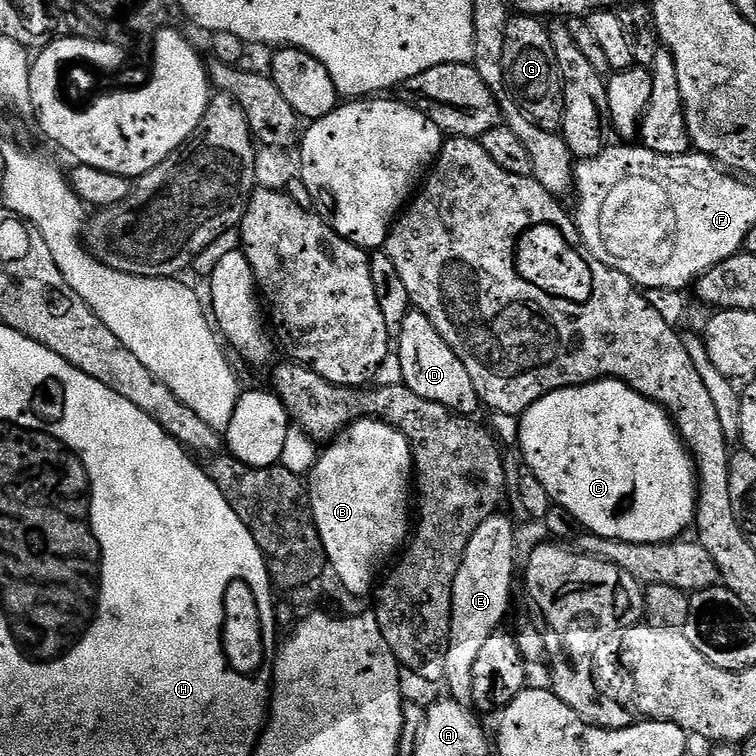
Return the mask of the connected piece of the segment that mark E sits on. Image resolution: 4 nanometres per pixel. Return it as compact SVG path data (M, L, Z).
M499 512L486 518L486 521L482 522L482 525L475 530L470 542L467 543L466 554L463 555L462 564L458 568L458 574L455 575L454 586L452 587L450 642L447 644L446 674L443 681L445 686L448 686L449 697L467 708L473 705L474 663L487 639L499 631L503 625L501 622L510 606L514 582L516 532L511 520L504 515L505 513Z

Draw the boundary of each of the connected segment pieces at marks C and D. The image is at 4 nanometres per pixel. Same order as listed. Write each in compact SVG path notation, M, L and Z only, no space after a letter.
M595 380L592 384L581 384L578 388L563 388L557 392L546 394L538 402L531 404L519 417L520 422L520 443L518 452L524 455L524 460L528 463L527 471L542 486L546 486L546 494L550 494L553 505L558 508L570 510L574 514L576 521L580 523L581 529L585 533L611 540L621 540L622 542L638 542L639 544L666 544L670 540L683 537L684 532L693 527L696 519L696 494L698 491L698 481L696 469L692 462L692 457L688 455L688 450L680 439L672 417L659 408L652 400L647 400L642 394L638 394L630 386L626 386L621 380Z
M415 310L408 311L398 343L400 343L398 355L402 362L403 384L414 390L418 398L438 402L457 416L472 418L477 415L476 411L481 411L482 405L474 390L474 382L470 382L470 374L466 374L466 366L462 366L462 358L458 358L454 350L450 350L446 338L442 338L442 334L434 330L434 322L430 322L426 314Z

